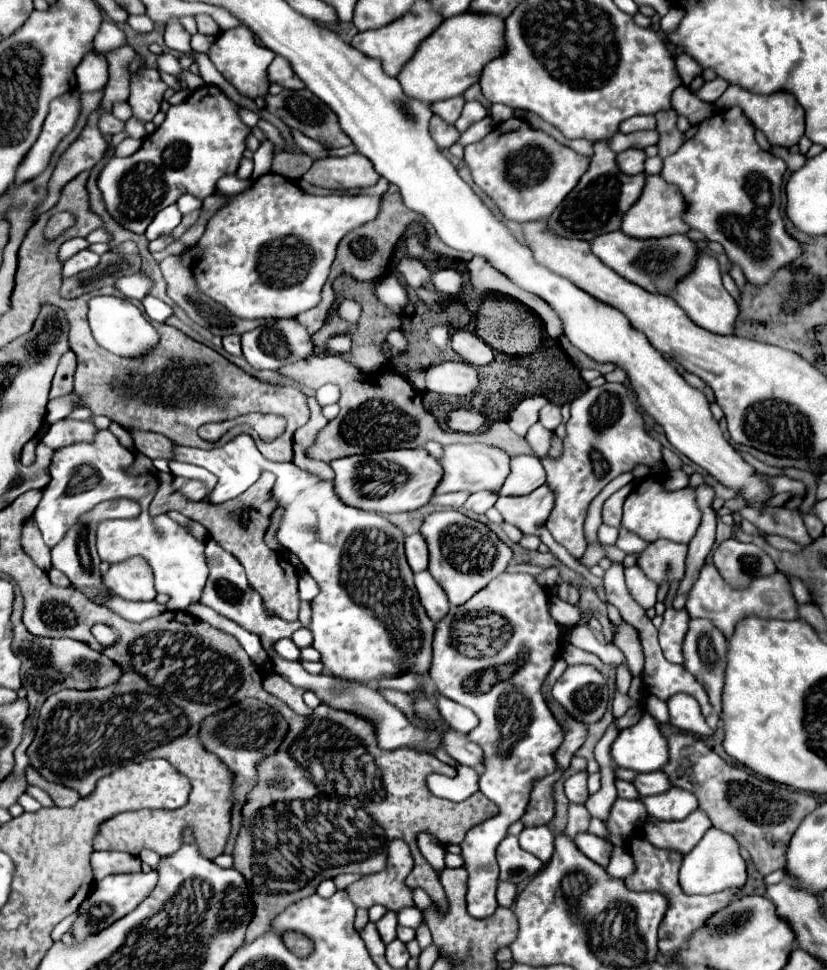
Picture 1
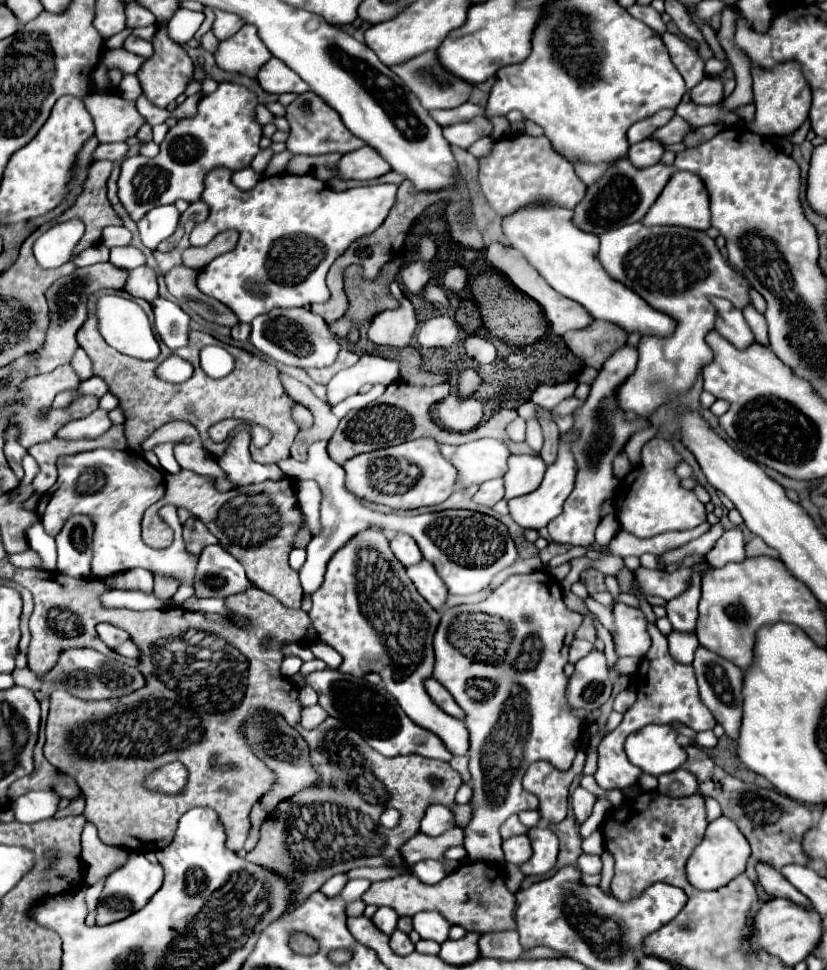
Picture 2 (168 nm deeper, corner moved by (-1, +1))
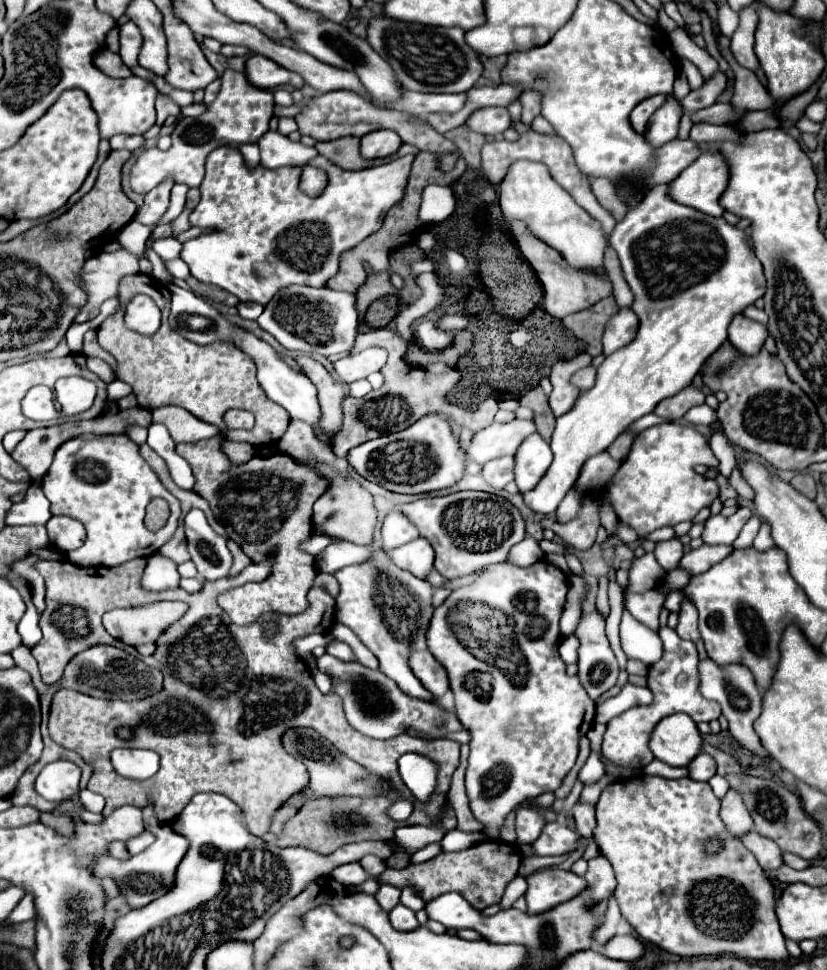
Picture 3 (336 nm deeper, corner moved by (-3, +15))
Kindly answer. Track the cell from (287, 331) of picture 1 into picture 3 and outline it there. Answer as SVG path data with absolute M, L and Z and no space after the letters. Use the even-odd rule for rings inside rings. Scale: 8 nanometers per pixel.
M290 285L280 289L266 305L264 313L256 319L280 345L290 351L318 353L318 355L344 355L350 353L358 335L356 325L356 295L334 291L328 287L300 287Z

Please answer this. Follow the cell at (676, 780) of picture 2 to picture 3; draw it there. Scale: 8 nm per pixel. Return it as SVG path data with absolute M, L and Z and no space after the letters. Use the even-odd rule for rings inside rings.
M700 753L688 769L690 769L690 779L708 781L712 775L716 775L716 761L708 753Z

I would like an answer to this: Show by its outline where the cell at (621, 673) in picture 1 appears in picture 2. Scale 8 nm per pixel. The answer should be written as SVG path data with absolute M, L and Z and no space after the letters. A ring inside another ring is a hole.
M624 689L624 691L620 691L620 693L616 695L616 699L614 699L614 711L620 711L620 713L628 711L628 709L632 707L634 699L636 699L636 693L634 693L632 689Z

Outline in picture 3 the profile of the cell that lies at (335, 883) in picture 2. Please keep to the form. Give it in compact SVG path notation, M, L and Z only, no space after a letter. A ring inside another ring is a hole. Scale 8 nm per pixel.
M346 863L342 867L336 867L330 875L334 875L342 885L350 887L350 885L358 885L358 883L364 883L368 879L374 879L380 883L380 875L370 875L362 869L360 863Z

